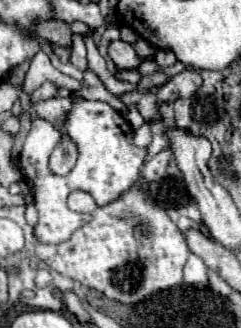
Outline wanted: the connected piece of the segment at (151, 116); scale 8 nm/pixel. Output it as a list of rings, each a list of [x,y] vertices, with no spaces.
[[[146,95],[138,101],[138,111],[140,115],[144,117],[146,123],[154,123],[154,121],[160,121],[160,105],[158,105],[158,99],[154,95]]]

